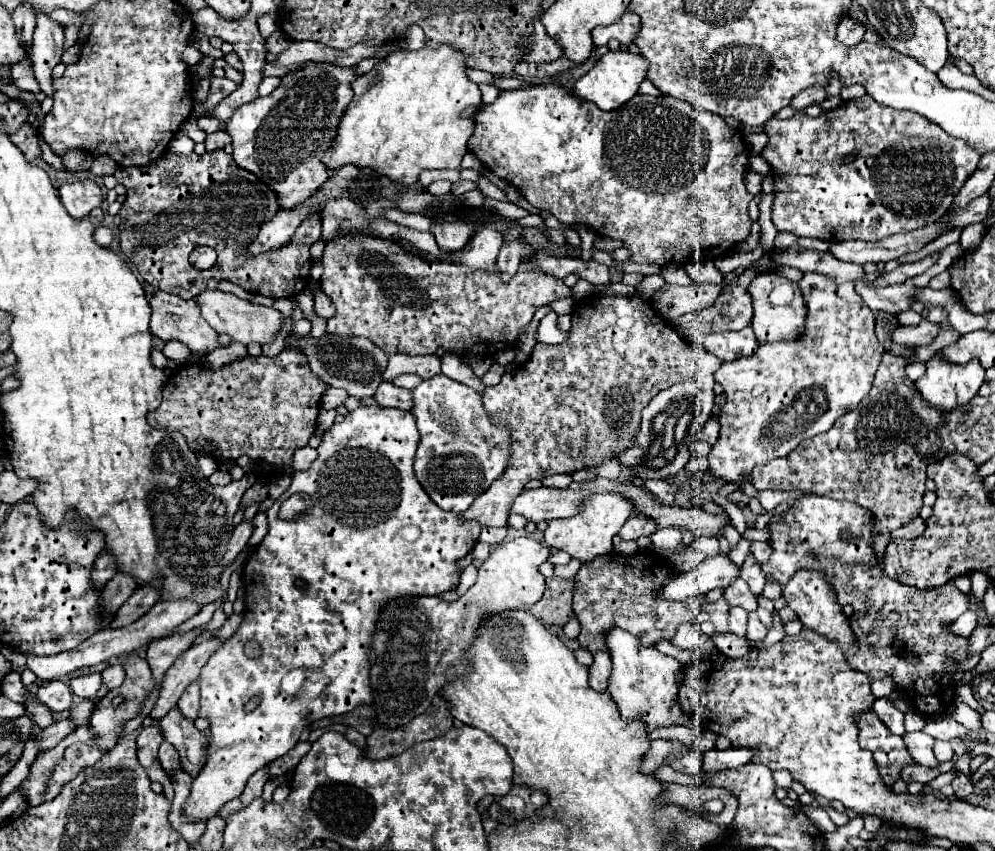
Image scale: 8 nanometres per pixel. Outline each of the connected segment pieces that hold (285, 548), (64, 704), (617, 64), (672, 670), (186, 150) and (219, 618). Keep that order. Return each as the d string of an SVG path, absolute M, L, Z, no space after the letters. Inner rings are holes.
M361 406L355 412L349 412L343 422L335 422L325 434L323 440L317 448L319 456L317 460L311 464L309 470L303 472L293 472L291 476L291 486L273 502L273 506L267 510L267 520L269 520L269 532L263 538L263 542L249 554L247 558L247 566L243 564L243 576L245 578L245 614L243 614L243 622L239 626L239 630L231 636L231 640L219 648L209 662L203 666L201 670L201 704L199 704L199 716L209 720L209 730L211 730L211 738L209 738L209 748L207 748L207 762L203 766L203 770L199 772L199 776L193 780L191 786L191 796L187 798L185 804L185 814L191 820L207 820L211 816L217 814L217 810L229 802L231 798L241 796L249 776L253 772L257 772L259 768L271 764L275 758L287 754L299 740L299 734L303 730L305 724L315 722L323 716L337 716L337 714L345 714L349 710L353 710L357 704L371 704L373 700L373 692L371 692L371 664L369 664L369 650L371 650L371 638L377 632L377 620L383 612L383 606L387 606L387 602L395 602L399 598L405 596L437 596L441 592L451 590L451 586L455 586L459 582L459 568L457 568L457 560L461 560L463 556L467 556L473 546L477 544L479 538L479 524L477 522L459 522L457 514L447 514L443 510L439 510L439 506L435 506L431 502L431 498L427 498L425 490L419 486L415 474L413 474L413 458L415 458L415 450L417 450L417 442L419 442L419 432L415 426L415 418L411 412L407 410L399 410L399 408L381 408L381 406ZM295 492L307 492L311 496L311 506L307 510L303 510L301 514L297 514L293 520L281 520L277 516L279 506ZM247 640L257 640L257 644L261 646L261 656L259 658L249 658L243 652L243 644ZM251 698L259 698L259 706L253 712L245 712L243 704L249 702Z
M55 680L55 682L47 682L39 688L37 700L43 702L51 712L63 712L63 710L71 708L73 694L63 680Z
M615 50L607 52L583 78L579 78L573 86L573 94L581 100L593 102L601 110L615 110L623 106L627 100L631 100L637 94L639 84L645 80L649 62L643 60L639 54L631 54L627 50Z
M619 628L607 630L605 642L613 662L613 670L609 676L609 694L613 696L625 720L641 716L651 730L669 724L685 726L693 722L691 716L683 716L677 702L677 692L683 682L683 666L679 664L679 660L661 654L655 646L643 646L643 642L639 642L633 634Z
M177 132L173 136L173 140L169 142L169 152L171 154L191 154L193 152L193 146L195 146L195 142L191 138L187 138L185 134Z
M221 605L214 613L212 619L205 625L202 626L203 632L206 631L216 631L218 630L227 620L227 615L223 611L223 606Z

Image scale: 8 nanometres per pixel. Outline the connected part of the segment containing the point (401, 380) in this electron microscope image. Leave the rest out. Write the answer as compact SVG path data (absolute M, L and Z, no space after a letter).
M403 374L403 376L397 376L397 378L393 380L395 386L407 388L407 390L413 390L415 386L419 386L419 382L421 382L421 378L419 378L419 376L413 376L413 374Z

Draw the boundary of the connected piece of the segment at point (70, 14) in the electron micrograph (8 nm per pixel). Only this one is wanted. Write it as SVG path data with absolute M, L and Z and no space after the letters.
M57 9L57 10L54 10L54 11L50 12L50 13L47 13L47 15L52 20L57 21L57 22L59 22L60 24L62 24L64 26L71 19L73 19L75 17L79 17L80 13L75 13L73 11L69 11L69 10L66 10L66 9Z

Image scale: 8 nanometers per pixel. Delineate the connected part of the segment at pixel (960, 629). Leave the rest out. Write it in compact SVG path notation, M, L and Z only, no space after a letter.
M969 608L963 616L959 616L955 622L951 622L947 626L947 632L953 632L953 634L957 634L961 638L969 638L971 632L975 630L975 626L977 626L977 620L979 620L977 608Z

